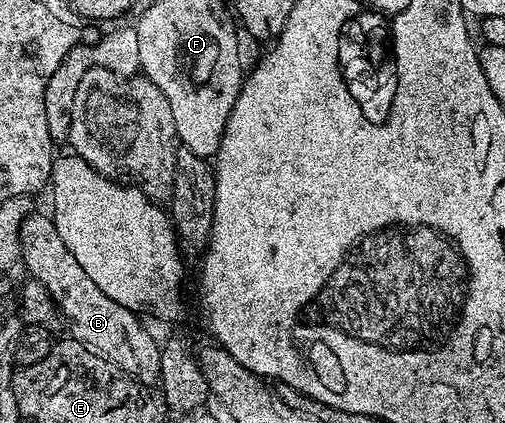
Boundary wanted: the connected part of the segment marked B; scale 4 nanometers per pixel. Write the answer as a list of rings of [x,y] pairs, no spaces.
[[[38,212],[32,213],[24,220],[21,229],[19,229],[19,245],[21,250],[22,265],[27,265],[27,270],[32,279],[40,282],[51,296],[51,301],[55,303],[58,313],[67,317],[67,322],[71,325],[70,337],[74,341],[80,342],[87,350],[100,354],[107,361],[119,370],[124,370],[130,378],[134,378],[136,382],[144,387],[151,388],[158,383],[159,380],[159,352],[160,343],[155,343],[155,338],[139,323],[140,315],[134,310],[127,310],[121,304],[117,304],[117,300],[109,300],[109,296],[105,296],[105,292],[101,292],[101,288],[97,288],[97,284],[93,284],[93,280],[89,280],[89,276],[85,276],[85,268],[81,268],[81,264],[77,264],[77,260],[73,260],[73,252],[69,252],[69,248],[65,244],[65,240],[61,240],[61,236],[57,236],[57,228],[54,221],[50,217],[47,218]]]

